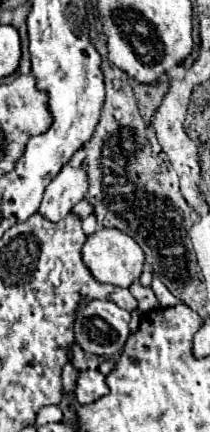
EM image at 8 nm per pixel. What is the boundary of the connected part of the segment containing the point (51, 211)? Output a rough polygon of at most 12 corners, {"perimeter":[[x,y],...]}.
{"perimeter":[[62,167],[38,213],[56,223],[88,189],[82,167]]}

